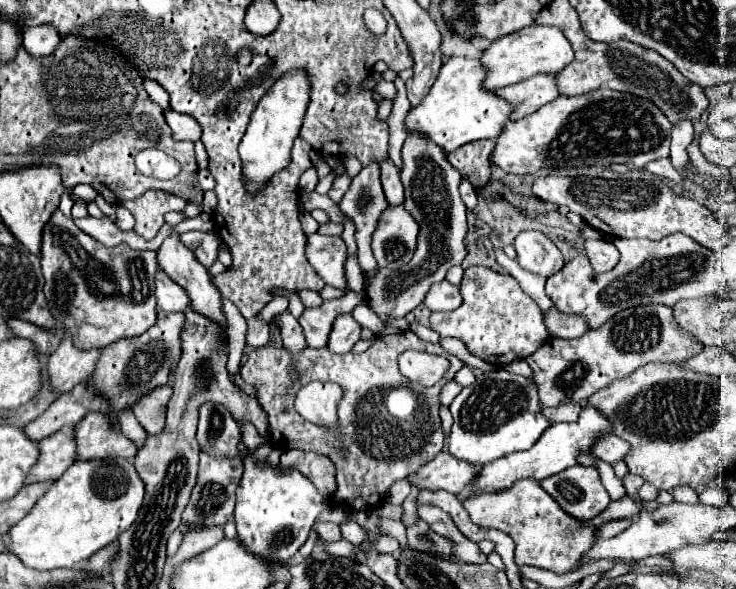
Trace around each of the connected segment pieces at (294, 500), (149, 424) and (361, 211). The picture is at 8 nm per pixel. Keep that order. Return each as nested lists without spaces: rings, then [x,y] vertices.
[[[251,451],[245,457],[245,473],[237,485],[235,525],[239,543],[255,557],[287,565],[289,559],[307,541],[309,531],[321,511],[329,507],[327,499],[319,495],[315,485],[299,471],[283,471],[279,467],[257,467]]]
[[[163,385],[159,389],[153,389],[151,393],[147,393],[147,397],[143,397],[133,407],[137,421],[145,427],[145,431],[149,435],[161,435],[163,433],[165,411],[167,411],[167,403],[169,403],[171,395],[173,395],[171,385]]]
[[[373,161],[367,167],[361,169],[361,173],[353,179],[349,191],[343,195],[339,207],[355,223],[355,239],[357,239],[357,245],[359,245],[357,257],[359,257],[361,269],[365,269],[365,273],[373,273],[377,269],[377,263],[375,263],[375,257],[371,253],[371,235],[377,229],[377,221],[379,221],[383,209],[387,209],[387,201],[385,201],[385,195],[383,195],[381,179],[379,179],[379,161]]]

